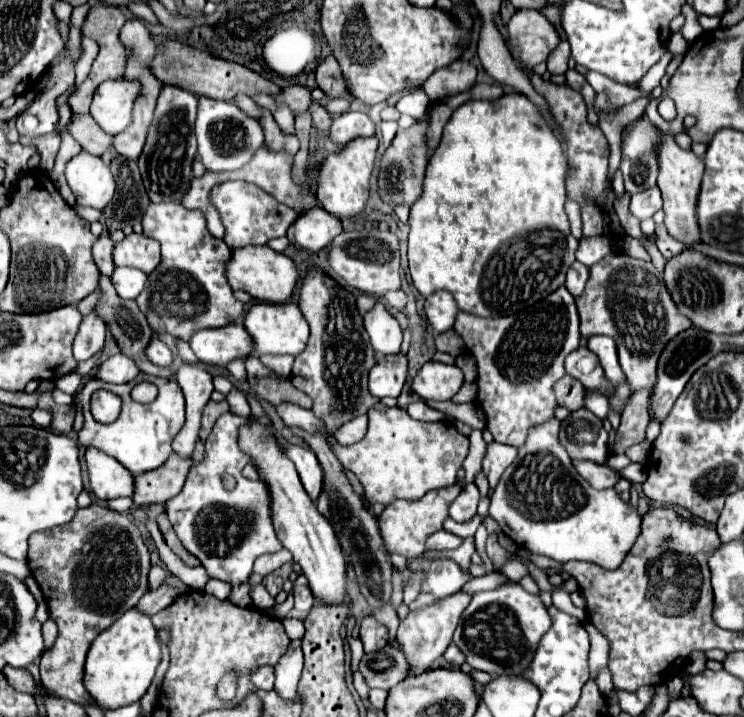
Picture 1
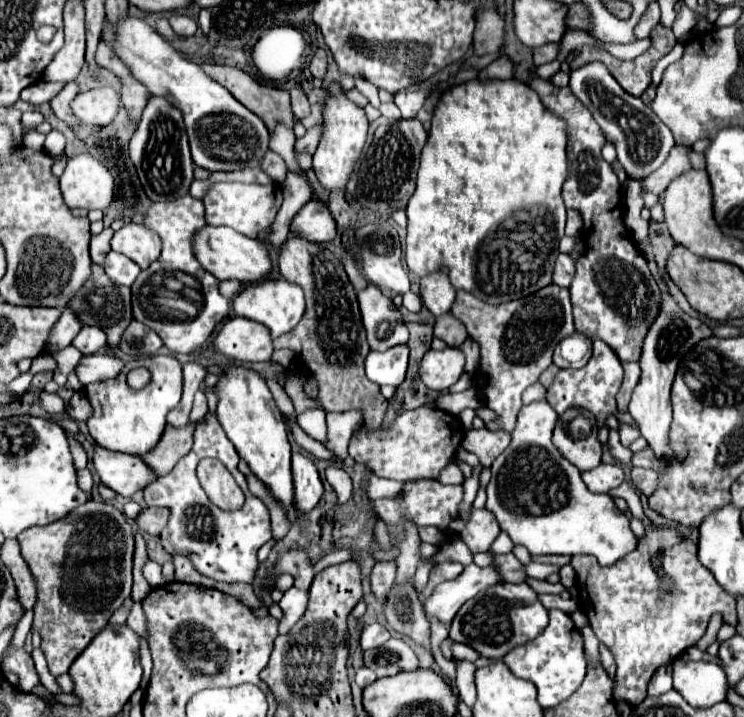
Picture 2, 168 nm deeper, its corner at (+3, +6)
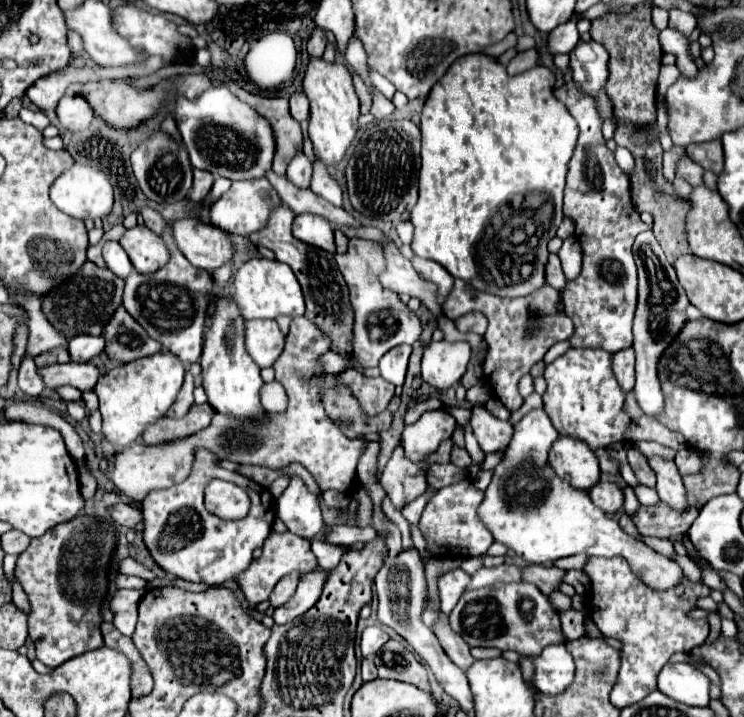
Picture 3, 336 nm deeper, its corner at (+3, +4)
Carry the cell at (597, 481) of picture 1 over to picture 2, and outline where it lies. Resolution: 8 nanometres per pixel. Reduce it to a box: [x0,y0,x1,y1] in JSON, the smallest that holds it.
[582,464,624,494]

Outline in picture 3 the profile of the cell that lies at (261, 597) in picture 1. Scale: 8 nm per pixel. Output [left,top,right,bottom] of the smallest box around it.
[142,450,276,584]

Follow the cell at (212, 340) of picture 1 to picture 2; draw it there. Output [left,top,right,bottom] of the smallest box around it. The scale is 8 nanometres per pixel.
[210,316,274,362]

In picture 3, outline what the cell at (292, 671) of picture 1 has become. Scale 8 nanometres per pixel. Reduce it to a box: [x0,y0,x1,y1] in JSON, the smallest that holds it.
[272,568,328,624]

